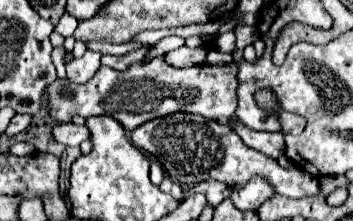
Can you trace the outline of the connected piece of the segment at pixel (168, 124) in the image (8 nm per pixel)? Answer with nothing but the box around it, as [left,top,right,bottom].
[132,112,320,198]

